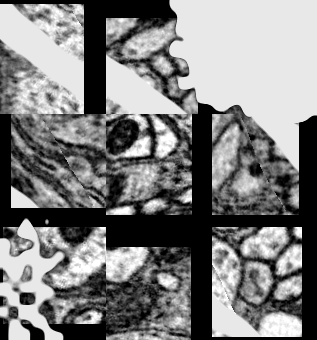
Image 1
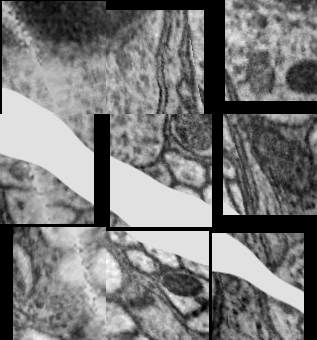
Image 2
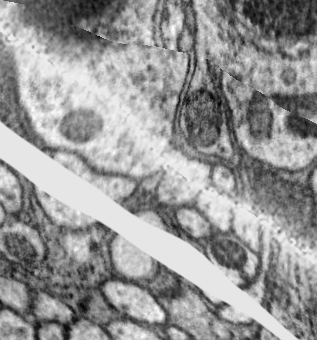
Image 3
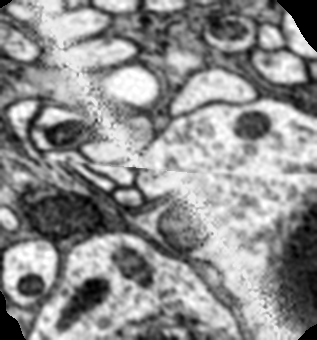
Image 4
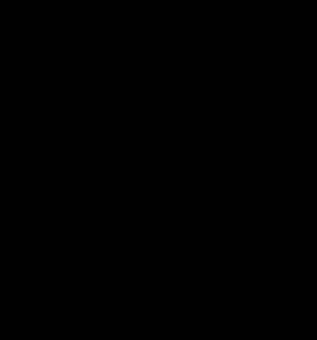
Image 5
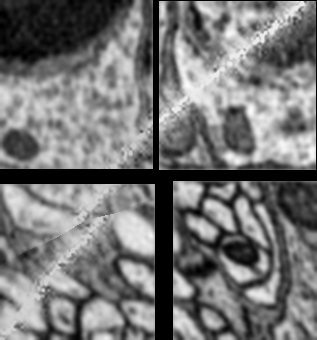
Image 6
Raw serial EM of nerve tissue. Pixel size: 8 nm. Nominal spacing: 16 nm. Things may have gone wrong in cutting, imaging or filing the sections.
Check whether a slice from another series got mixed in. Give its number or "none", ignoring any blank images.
none

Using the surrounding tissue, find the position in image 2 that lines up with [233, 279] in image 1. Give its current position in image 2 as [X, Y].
[140, 159]

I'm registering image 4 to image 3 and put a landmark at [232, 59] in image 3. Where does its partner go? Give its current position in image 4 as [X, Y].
[159, 295]

